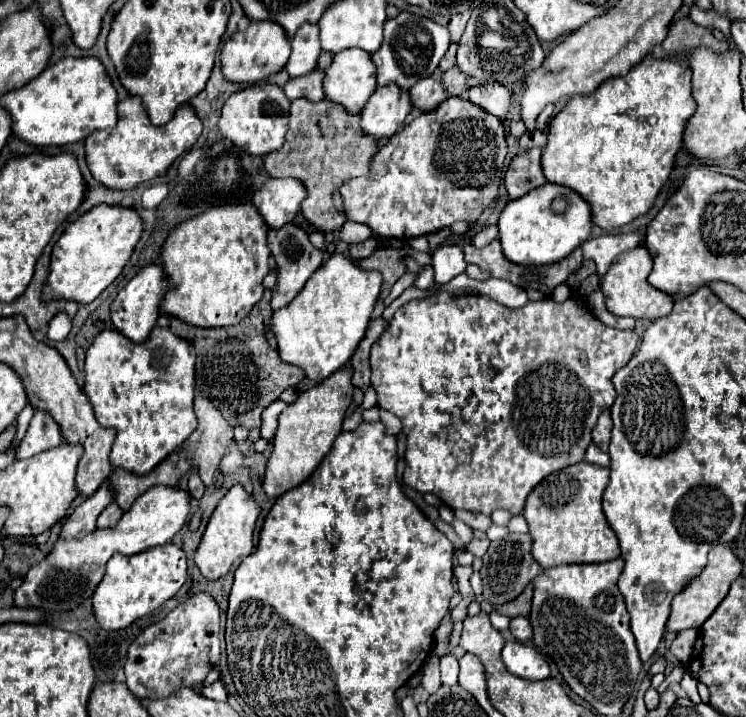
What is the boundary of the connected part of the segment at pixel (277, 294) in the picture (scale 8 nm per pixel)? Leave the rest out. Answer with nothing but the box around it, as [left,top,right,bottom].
[268,225,324,311]

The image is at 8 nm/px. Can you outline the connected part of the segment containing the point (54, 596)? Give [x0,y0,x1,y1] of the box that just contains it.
[14,487,190,613]

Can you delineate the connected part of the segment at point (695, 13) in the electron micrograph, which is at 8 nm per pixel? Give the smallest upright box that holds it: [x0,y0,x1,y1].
[690,5,730,35]

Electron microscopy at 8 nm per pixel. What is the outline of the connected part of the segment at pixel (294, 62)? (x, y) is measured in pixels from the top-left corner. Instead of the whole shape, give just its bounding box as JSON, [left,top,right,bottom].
[286,25,320,77]

